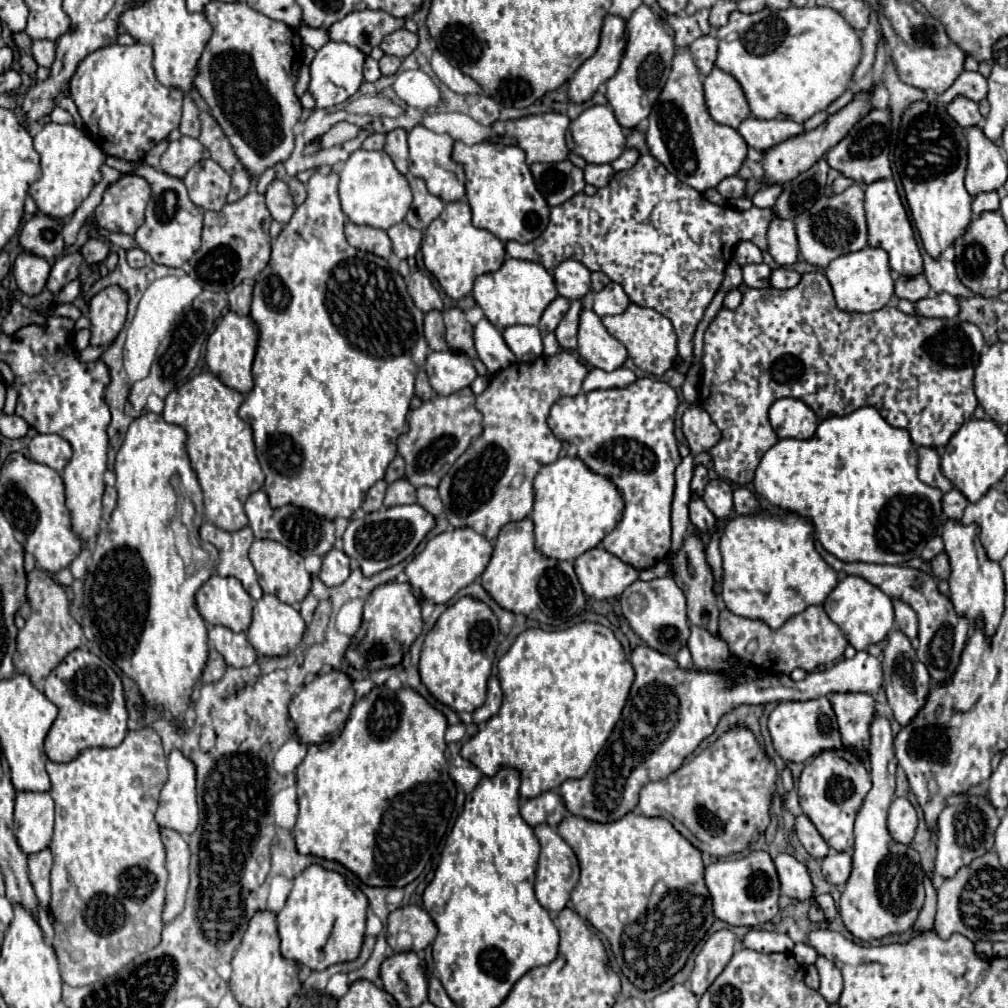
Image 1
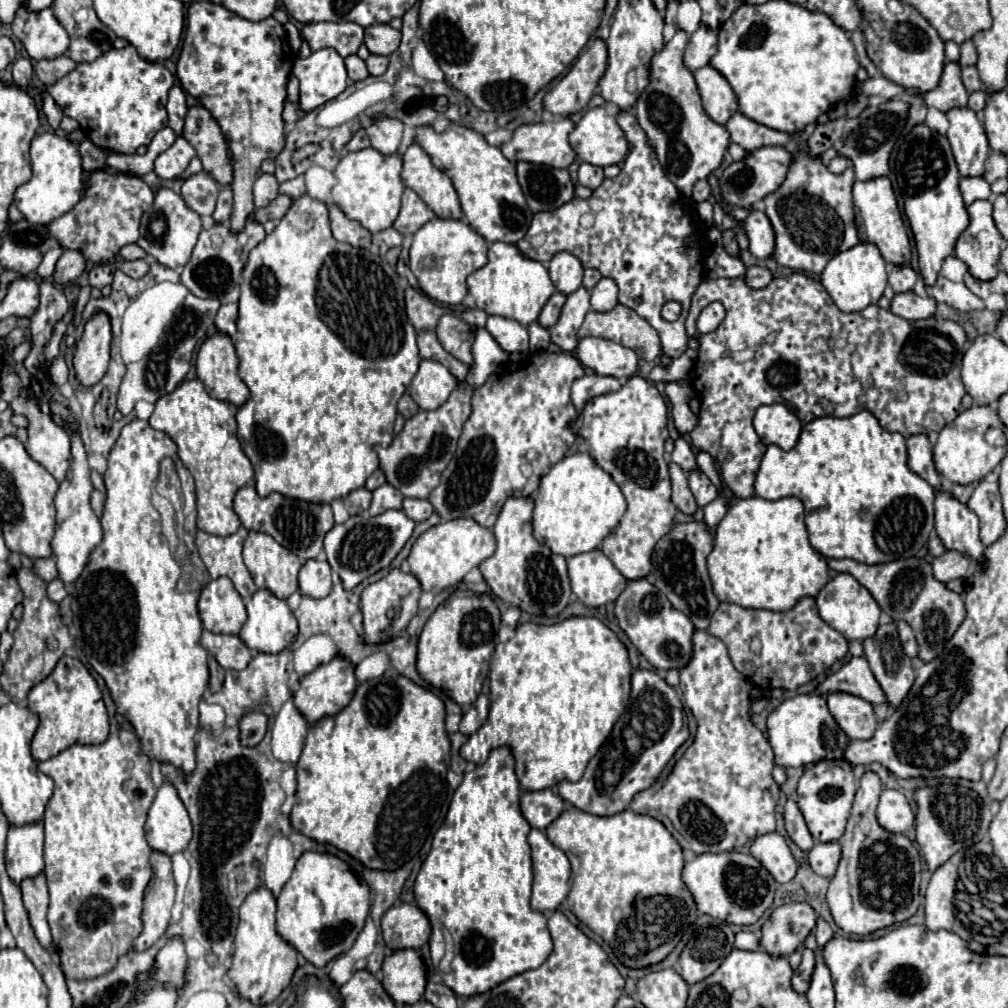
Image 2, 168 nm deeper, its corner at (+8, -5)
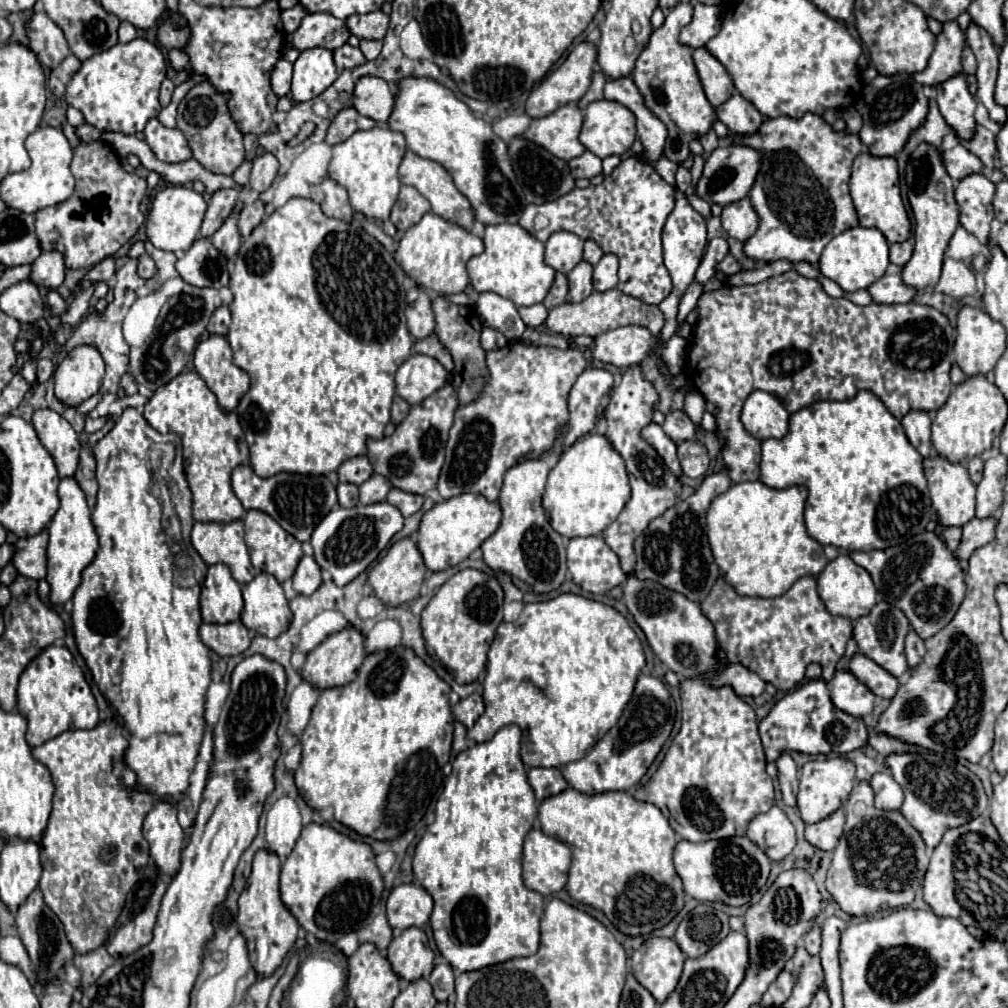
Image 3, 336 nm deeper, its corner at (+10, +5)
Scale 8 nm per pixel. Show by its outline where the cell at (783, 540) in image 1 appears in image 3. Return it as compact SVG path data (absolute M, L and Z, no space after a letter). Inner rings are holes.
M740 482L730 486L722 496L714 498L708 510L708 544L714 554L714 560L720 568L720 576L742 596L756 598L778 598L782 596L796 580L804 576L818 576L828 560L824 556L822 544L808 536L804 526L804 504L808 490L804 486L790 486L784 490L770 488L756 482Z

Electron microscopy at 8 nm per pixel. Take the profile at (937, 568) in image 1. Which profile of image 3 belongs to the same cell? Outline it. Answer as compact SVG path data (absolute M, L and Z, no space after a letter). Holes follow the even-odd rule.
M972 518L962 528L962 540L960 540L960 546L954 550L954 556L958 560L968 560L976 548L988 544L994 538L996 522L998 522L998 518L986 518L986 520Z

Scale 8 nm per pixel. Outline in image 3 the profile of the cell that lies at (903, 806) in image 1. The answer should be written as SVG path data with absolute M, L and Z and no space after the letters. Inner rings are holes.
M888 770L874 774L870 778L870 786L876 794L876 806L880 810L900 810L904 802L904 794Z

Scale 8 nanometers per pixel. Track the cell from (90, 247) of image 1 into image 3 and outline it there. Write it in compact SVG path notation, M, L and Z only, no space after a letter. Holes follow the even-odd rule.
M50 250L50 252L42 252L34 262L32 262L32 274L30 278L34 278L34 282L38 282L38 286L46 286L46 288L58 288L64 278L66 278L66 264L64 264L64 254L58 250Z

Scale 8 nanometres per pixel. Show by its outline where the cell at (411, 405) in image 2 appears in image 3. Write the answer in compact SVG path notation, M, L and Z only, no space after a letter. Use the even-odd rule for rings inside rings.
M394 396L394 402L392 402L392 420L398 424L402 422L402 418L406 418L406 414L410 412L410 404L402 398L402 396Z

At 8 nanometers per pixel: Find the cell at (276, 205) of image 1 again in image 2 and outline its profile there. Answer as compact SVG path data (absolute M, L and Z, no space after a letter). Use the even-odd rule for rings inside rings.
M262 174L254 182L254 206L262 208L270 204L278 196L278 182L274 174Z

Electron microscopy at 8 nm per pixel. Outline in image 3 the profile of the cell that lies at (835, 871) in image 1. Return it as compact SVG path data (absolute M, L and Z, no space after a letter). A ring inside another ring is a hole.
M838 810L838 814L832 814L830 818L824 818L822 822L808 824L806 840L818 850L832 852L834 846L838 844L838 838L842 836L842 828L844 828L844 810Z

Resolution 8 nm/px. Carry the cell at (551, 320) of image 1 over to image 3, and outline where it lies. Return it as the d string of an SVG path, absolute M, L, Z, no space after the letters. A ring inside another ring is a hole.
M558 272L554 284L552 284L550 292L548 292L548 296L544 298L544 306L548 310L552 310L552 308L564 304L566 302L566 296L568 296L568 280L566 280L566 276L562 272Z

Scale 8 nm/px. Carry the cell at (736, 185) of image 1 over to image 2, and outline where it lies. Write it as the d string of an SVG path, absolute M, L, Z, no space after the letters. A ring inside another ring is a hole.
M698 180L692 188L692 200L694 202L704 202L710 196L710 186L706 180Z

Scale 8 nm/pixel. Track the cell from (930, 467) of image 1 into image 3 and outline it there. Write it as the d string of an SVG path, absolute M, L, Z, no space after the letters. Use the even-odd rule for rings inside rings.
M910 412L906 418L902 418L904 432L910 440L910 444L924 456L924 458L934 458L934 448L930 442L930 414L928 412Z

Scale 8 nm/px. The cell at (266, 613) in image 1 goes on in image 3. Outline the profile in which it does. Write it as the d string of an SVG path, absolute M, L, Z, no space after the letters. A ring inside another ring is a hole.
M260 572L250 584L244 586L242 594L244 610L240 620L248 630L254 630L266 638L278 638L288 630L292 612L288 608L284 590L274 576Z

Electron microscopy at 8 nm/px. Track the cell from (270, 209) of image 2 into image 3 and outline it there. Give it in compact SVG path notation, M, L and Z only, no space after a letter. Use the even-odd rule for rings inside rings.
M258 198L256 202L244 206L242 214L238 216L238 228L240 228L240 234L242 236L248 236L260 222L262 222L262 216L264 216L264 202Z

